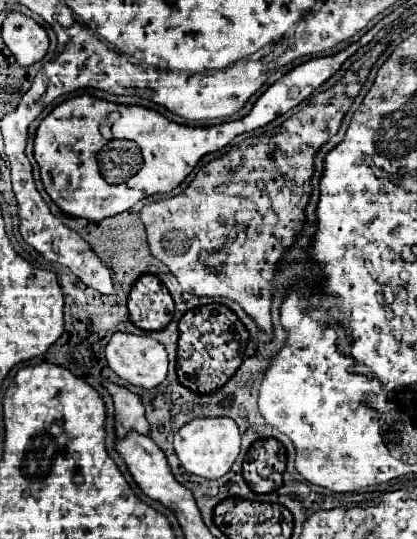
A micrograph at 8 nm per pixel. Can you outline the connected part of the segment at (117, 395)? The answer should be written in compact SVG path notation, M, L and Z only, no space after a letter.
M102 380L102 386L112 396L112 402L114 402L114 430L116 430L116 436L122 438L126 434L126 430L136 430L140 434L148 434L150 426L146 422L144 406L138 400L138 396L134 392L130 392L128 388L112 384L108 380Z

